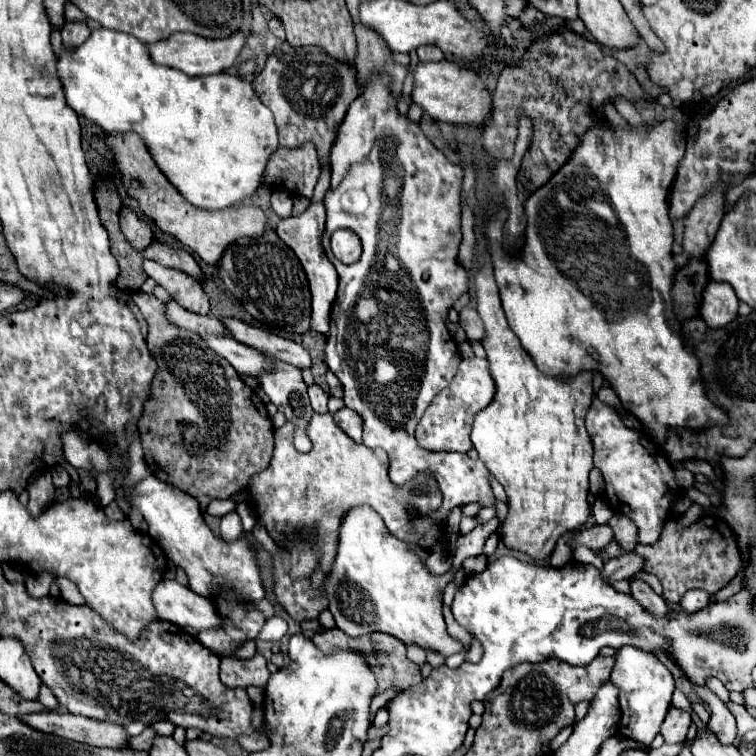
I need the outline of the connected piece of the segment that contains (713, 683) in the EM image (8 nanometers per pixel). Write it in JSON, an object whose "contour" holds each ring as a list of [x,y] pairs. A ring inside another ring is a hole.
{"contour":[[[711,677],[707,679],[706,685],[715,693],[727,706],[727,703],[730,701],[729,692],[723,683],[716,677]]]}

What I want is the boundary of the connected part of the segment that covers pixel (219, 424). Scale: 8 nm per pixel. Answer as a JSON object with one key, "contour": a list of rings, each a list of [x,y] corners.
{"contour":[[[141,291],[133,295],[133,301],[149,325],[147,347],[157,361],[153,393],[139,419],[139,435],[149,471],[157,479],[195,497],[201,509],[205,509],[211,499],[229,499],[237,491],[243,491],[255,473],[267,469],[273,453],[273,423],[257,393],[241,381],[225,359],[215,351],[209,351],[201,337],[189,337],[183,341],[183,329],[169,323],[165,317],[163,301]]]}

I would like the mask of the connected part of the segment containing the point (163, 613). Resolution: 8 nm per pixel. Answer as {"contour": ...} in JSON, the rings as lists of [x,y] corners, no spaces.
{"contour":[[[163,579],[153,591],[153,607],[159,619],[179,627],[193,627],[197,631],[211,631],[221,623],[213,601],[185,589],[177,581]]]}

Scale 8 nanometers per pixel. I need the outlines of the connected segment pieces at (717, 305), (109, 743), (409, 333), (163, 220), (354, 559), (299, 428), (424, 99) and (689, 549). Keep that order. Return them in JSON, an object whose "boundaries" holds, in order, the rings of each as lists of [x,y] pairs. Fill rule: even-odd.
{"boundaries":[[[[709,281],[701,297],[701,319],[709,327],[725,327],[737,317],[739,299],[729,283]]],[[[37,711],[19,719],[29,723],[31,727],[39,727],[39,731],[61,735],[63,739],[73,739],[79,743],[89,743],[93,747],[123,749],[127,747],[129,739],[125,729],[117,723],[71,715],[67,711]]],[[[373,79],[373,83],[369,83],[369,87],[363,87],[359,97],[351,103],[331,151],[331,167],[331,189],[325,193],[323,199],[327,223],[321,243],[339,273],[339,291],[331,313],[333,321],[331,335],[327,339],[325,359],[329,369],[343,383],[345,407],[357,411],[363,419],[363,443],[367,447],[381,447],[387,451],[391,461],[391,481],[403,485],[423,469],[435,473],[435,479],[443,491],[443,505],[431,517],[413,519],[415,529],[419,533],[425,533],[431,529],[433,523],[443,521],[447,513],[457,505],[467,505],[475,501],[483,507],[489,507],[495,503],[487,481],[489,471],[483,461],[471,459],[467,453],[427,451],[415,441],[415,427],[423,411],[427,409],[431,399],[451,383],[461,363],[457,343],[447,329],[447,315],[453,303],[463,293],[467,293],[469,285],[467,271],[457,263],[461,243],[459,187],[463,179],[463,169],[451,163],[423,135],[417,123],[411,123],[407,115],[401,115],[397,111],[397,99],[389,95],[389,79]],[[341,227],[353,229],[363,245],[361,259],[353,265],[341,265],[337,259],[333,259],[329,247],[333,231]],[[425,271],[429,273],[427,281],[423,279]],[[387,363],[395,365],[397,371],[391,373]]],[[[105,133],[103,135],[107,147],[113,153],[113,163],[119,171],[119,175],[125,179],[125,191],[141,205],[141,215],[145,219],[155,221],[155,225],[175,237],[179,243],[195,251],[205,263],[217,265],[217,259],[221,259],[225,247],[233,243],[235,239],[243,235],[261,235],[267,225],[267,217],[259,207],[227,207],[219,211],[205,211],[197,209],[191,203],[187,203],[177,189],[167,181],[167,177],[157,169],[155,161],[151,159],[145,143],[133,133]]],[[[367,505],[355,507],[343,517],[339,529],[337,559],[329,573],[327,597],[329,611],[337,627],[351,637],[369,633],[387,633],[405,645],[419,645],[443,657],[465,649],[447,633],[443,619],[443,589],[453,573],[431,575],[423,559],[409,545],[389,533],[383,519]]],[[[275,361],[277,371],[273,375],[261,377],[261,389],[267,393],[269,401],[285,415],[289,423],[295,423],[295,449],[309,451],[313,445],[305,433],[309,419],[313,415],[307,385],[301,377],[301,371],[289,363]],[[293,401],[293,405],[291,405]],[[295,413],[295,417],[293,417]]],[[[439,61],[439,63],[419,63],[415,71],[415,89],[413,101],[423,107],[437,121],[447,121],[455,125],[469,125],[469,123],[483,123],[489,119],[493,111],[493,99],[485,89],[485,83],[473,75],[473,71],[453,63],[453,61]]],[[[703,517],[691,527],[677,531],[675,521],[667,521],[661,539],[653,545],[637,545],[635,553],[645,557],[645,569],[647,573],[653,573],[659,577],[663,585],[663,599],[671,605],[677,605],[681,597],[689,589],[705,589],[707,593],[717,593],[721,587],[725,587],[739,571],[741,567],[741,553],[735,541],[733,531],[729,525],[717,517]],[[707,523],[707,525],[703,525]]]]}

